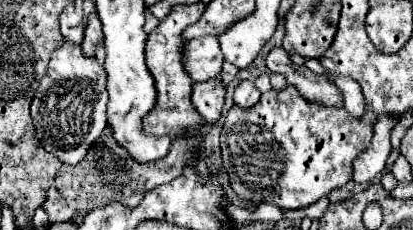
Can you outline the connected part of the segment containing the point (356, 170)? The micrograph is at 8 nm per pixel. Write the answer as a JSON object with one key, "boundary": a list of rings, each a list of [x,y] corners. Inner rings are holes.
{"boundary":[[[379,117],[375,123],[371,147],[367,147],[353,163],[353,181],[357,185],[373,181],[377,175],[383,173],[387,157],[391,153],[391,129],[395,127],[395,121],[389,117]]]}

